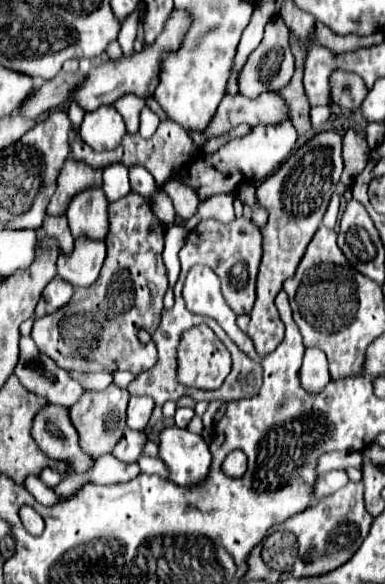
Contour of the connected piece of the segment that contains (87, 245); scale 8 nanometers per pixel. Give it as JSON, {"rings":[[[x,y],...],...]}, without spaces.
{"rings":[[[81,235],[73,243],[69,255],[59,249],[57,275],[69,281],[73,287],[89,287],[97,277],[105,261],[105,243]]]}

